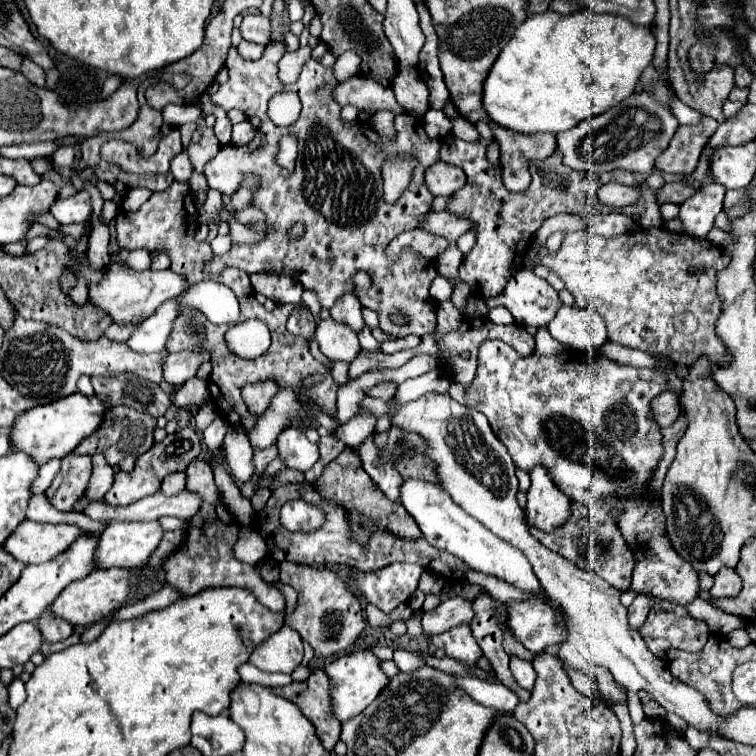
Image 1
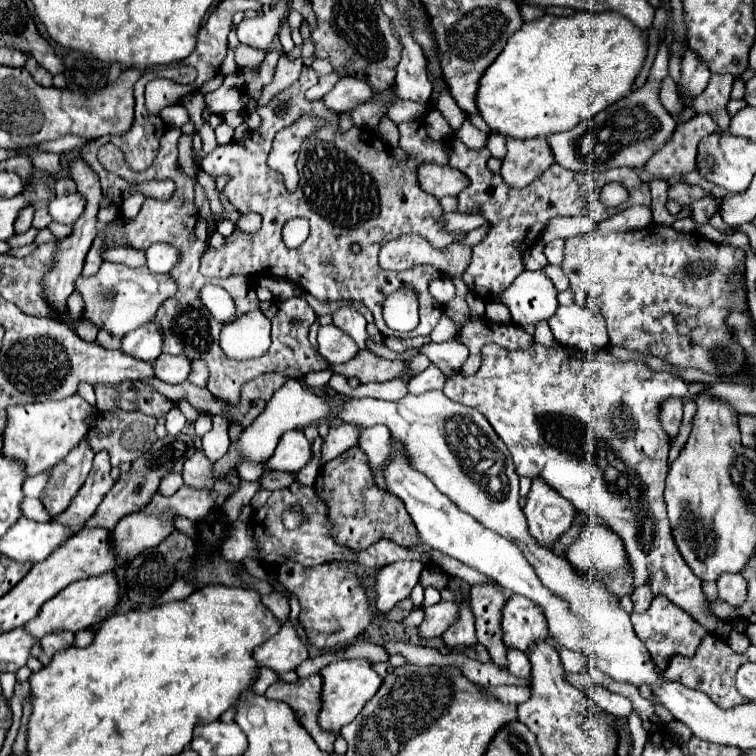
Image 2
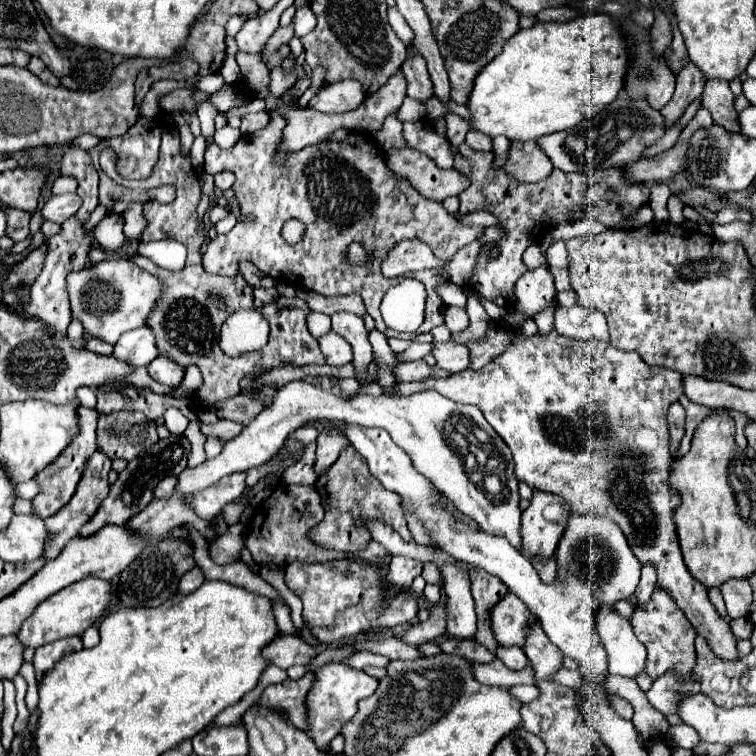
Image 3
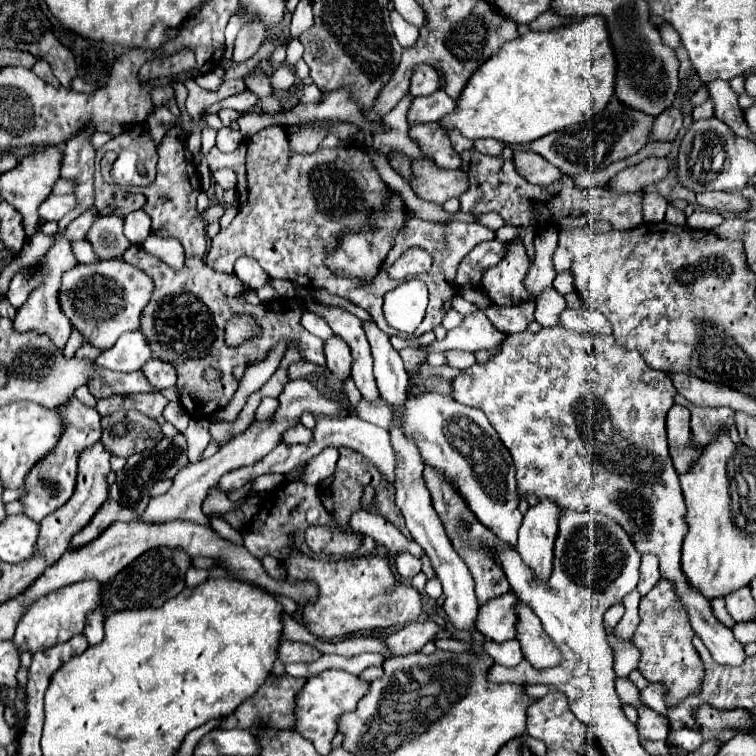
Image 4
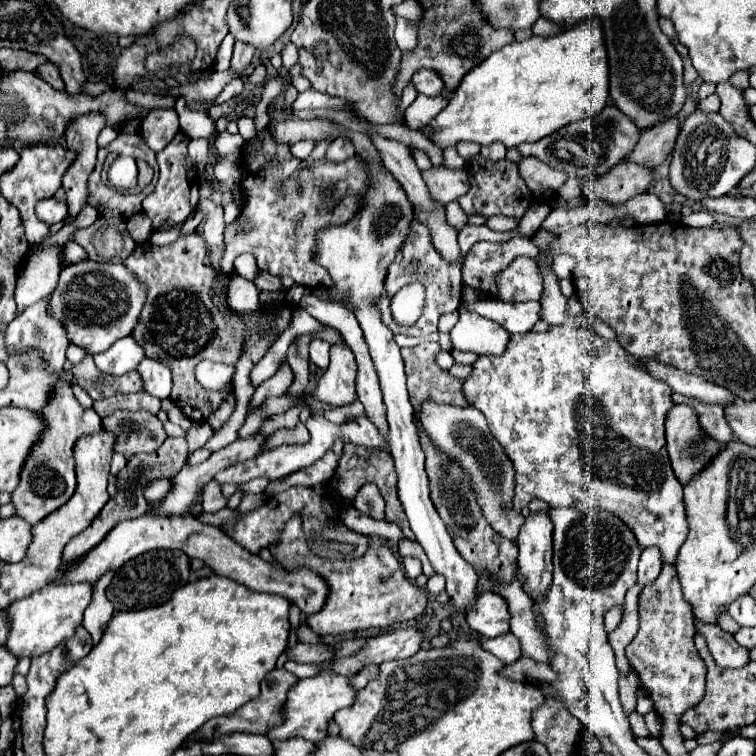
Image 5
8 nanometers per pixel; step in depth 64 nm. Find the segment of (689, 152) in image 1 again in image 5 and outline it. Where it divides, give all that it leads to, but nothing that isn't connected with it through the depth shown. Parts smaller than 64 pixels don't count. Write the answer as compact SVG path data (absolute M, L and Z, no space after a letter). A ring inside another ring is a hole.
M716 94L698 102L698 110L702 110L702 112L718 112L718 108L720 108L720 98ZM622 162L614 166L600 182L594 184L594 194L606 202L622 204L644 192L654 180L654 168L636 162Z

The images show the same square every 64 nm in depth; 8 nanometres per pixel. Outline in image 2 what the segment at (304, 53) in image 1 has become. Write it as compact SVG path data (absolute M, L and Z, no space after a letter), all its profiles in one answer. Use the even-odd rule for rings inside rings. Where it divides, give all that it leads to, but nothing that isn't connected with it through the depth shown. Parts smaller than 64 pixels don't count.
M282 54L282 58L278 60L278 66L276 66L276 74L274 74L272 84L262 92L262 104L272 100L284 88L292 86L298 80L298 76L300 76L302 66L304 66L304 58L302 56L288 58L286 54Z

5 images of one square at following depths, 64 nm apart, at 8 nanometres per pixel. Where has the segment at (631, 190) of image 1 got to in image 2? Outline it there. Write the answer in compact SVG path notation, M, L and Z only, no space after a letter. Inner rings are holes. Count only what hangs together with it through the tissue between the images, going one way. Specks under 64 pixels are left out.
M610 182L600 190L600 200L608 208L618 208L620 204L624 204L628 200L628 196L630 196L630 192L618 182Z

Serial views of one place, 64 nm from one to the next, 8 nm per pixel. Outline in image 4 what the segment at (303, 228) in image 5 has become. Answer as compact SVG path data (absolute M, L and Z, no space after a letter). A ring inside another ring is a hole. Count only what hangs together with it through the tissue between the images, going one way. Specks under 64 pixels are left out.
M274 124L274 126L260 130L252 138L246 138L230 154L224 154L214 146L206 154L206 164L208 164L210 172L220 170L220 168L232 168L238 176L236 190L238 190L238 198L240 198L240 208L238 208L238 216L234 218L234 222L226 230L220 230L218 236L212 238L210 250L206 252L206 260L204 260L210 268L214 268L216 272L232 274L234 262L240 256L250 256L270 274L270 278L284 278L294 284L300 284L306 288L316 288L316 290L324 288L330 294L348 298L350 302L368 310L382 332L386 332L388 336L394 334L394 328L390 328L382 316L382 296L388 290L396 288L398 282L394 282L386 276L384 266L380 266L380 272L370 282L360 282L358 278L354 280L350 276L336 276L336 272L332 272L324 264L324 260L328 256L332 256L332 252L336 252L336 248L344 236L364 232L364 228L366 230L372 228L372 226L368 226L372 212L380 210L380 206L386 200L390 200L390 196L394 192L384 184L384 180L380 178L380 174L374 168L372 156L366 150L362 150L358 146L348 146L348 148L336 146L336 148L318 148L312 154L298 154L298 152L288 150L284 124ZM406 210L406 222L400 230L400 234L396 234L394 238L394 246L392 250L388 252L386 256L386 264L392 264L400 252L404 252L406 248L412 248L412 246L420 246L424 250L428 250L434 258L434 266L422 274L422 280L426 282L428 286L428 292L430 292L430 304L426 308L426 318L422 320L422 324L416 328L416 332L412 334L412 338L424 334L424 332L430 332L432 328L436 328L438 324L442 324L442 318L444 314L450 310L450 296L458 292L456 288L456 282L454 282L454 276L456 276L456 266L460 264L460 260L464 258L464 254L468 254L478 242L484 242L484 240L492 240L494 238L494 232L482 224L466 224L466 222L430 222L430 220L422 220L418 216L414 216L414 212Z

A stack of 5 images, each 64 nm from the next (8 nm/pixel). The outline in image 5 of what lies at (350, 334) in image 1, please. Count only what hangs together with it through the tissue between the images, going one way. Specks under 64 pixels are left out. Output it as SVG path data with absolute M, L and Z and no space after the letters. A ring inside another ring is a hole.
M338 342L330 346L330 366L318 380L314 396L330 406L346 406L356 398L356 362L352 350Z

